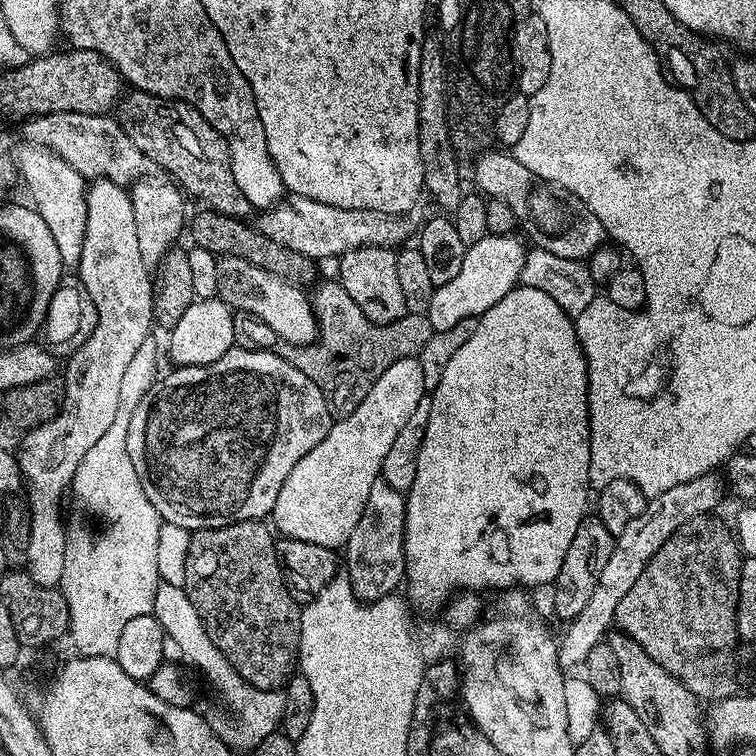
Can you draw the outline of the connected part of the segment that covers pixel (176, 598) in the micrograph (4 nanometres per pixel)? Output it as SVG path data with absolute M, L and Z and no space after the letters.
M161 583L154 594L151 615L155 616L162 626L165 637L174 639L175 644L179 645L184 660L193 669L201 668L204 671L205 678L216 687L217 694L224 699L225 706L232 711L232 717L228 720L228 729L222 732L225 744L236 750L239 748L251 750L258 746L262 738L266 738L271 732L280 728L280 719L284 713L283 691L256 688L236 673L232 663L221 654L218 646L214 646L214 642L210 642L210 638L205 634L202 618L196 613L194 602L190 602L183 587Z

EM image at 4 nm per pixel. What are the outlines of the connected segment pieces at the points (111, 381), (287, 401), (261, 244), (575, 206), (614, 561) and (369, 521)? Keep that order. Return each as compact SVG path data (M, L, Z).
M93 180L87 185L84 193L86 200L86 228L82 238L82 254L78 265L79 283L90 294L94 302L94 310L98 314L98 322L94 326L94 334L82 342L77 352L67 357L62 368L62 399L60 412L50 422L37 428L27 429L23 433L24 441L20 444L18 459L23 487L28 487L26 497L29 516L29 546L22 553L23 567L42 586L57 587L62 578L62 566L66 562L66 546L69 533L64 532L64 520L60 517L60 499L64 492L69 491L74 474L86 458L86 450L102 438L114 422L114 414L118 414L118 398L122 386L122 374L126 374L126 366L130 366L130 358L134 358L138 346L150 339L153 331L152 303L154 282L150 270L145 267L138 254L138 230L134 226L134 206L127 187L114 184L109 180Z
M233 346L218 362L210 362L202 366L173 367L173 372L168 372L159 377L146 394L142 394L142 402L134 410L130 418L130 430L126 434L126 450L130 450L130 462L134 462L134 470L138 473L138 482L142 482L142 490L146 490L146 498L158 510L161 521L173 524L187 530L197 528L217 528L233 524L239 520L264 520L271 517L274 502L278 502L278 490L282 490L282 482L290 478L290 470L326 438L332 428L334 417L327 408L326 398L323 397L318 386L292 365L291 359L279 356L273 350L252 351Z
M200 210L193 220L191 217L190 232L191 228L191 243L217 258L222 256L244 258L252 265L276 277L282 277L290 282L299 282L304 286L315 285L319 279L317 261L299 254L296 250L291 250L288 246L282 246L280 242L274 242L268 235L262 234L258 228L239 217L223 215L221 212L211 210Z
M504 150L484 152L482 155L475 157L474 164L476 164L476 184L481 188L477 189L485 197L506 202L506 206L510 206L510 210L514 210L517 225L528 231L529 237L527 236L527 239L529 241L532 239L531 243L535 247L549 251L561 258L583 262L587 261L589 256L600 251L606 240L604 227L602 222L598 222L598 214L594 214L594 210L590 210L586 206L586 202L582 202L582 198L570 194L570 190L566 190L554 182L538 178L530 170L526 170L526 166L522 166L522 162L518 162L518 158L514 154L509 154Z
M713 470L645 501L642 513L632 518L622 534L615 537L610 559L599 574L598 586L594 588L590 601L567 623L563 636L561 634L557 647L561 669L569 670L568 668L585 665L590 650L603 641L613 627L619 602L622 602L627 591L637 582L638 575L649 564L650 558L661 549L678 526L684 525L690 518L717 511L716 508L722 502L722 486L724 487L723 475Z
M377 480L374 486L370 486L370 498L366 498L366 510L362 510L362 518L358 518L358 526L354 526L354 534L350 534L346 545L348 552L348 569L346 575L352 584L356 595L365 602L371 602L391 596L396 588L405 583L404 579L404 519L406 518L405 493L394 490L385 480Z

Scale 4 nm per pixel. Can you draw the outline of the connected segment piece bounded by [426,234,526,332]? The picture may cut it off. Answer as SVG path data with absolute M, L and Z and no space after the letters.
M489 234L465 247L462 270L458 270L458 274L450 282L446 282L446 286L438 286L433 290L426 313L433 332L450 330L450 326L458 326L458 322L471 316L480 317L486 310L490 310L490 306L502 302L502 298L506 298L506 294L510 294L510 290L521 283L526 244L518 237L516 234Z

